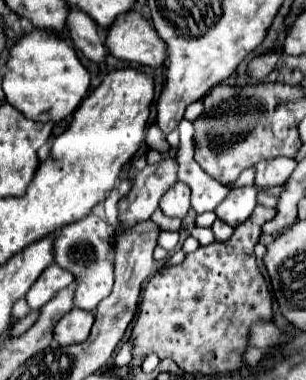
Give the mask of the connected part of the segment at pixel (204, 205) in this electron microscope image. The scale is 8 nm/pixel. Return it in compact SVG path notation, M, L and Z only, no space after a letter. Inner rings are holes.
M183 120L179 126L181 134L181 146L179 146L179 180L189 184L191 188L191 206L195 212L215 210L231 192L229 186L219 184L217 180L211 180L199 164L193 160L193 124L189 120Z

